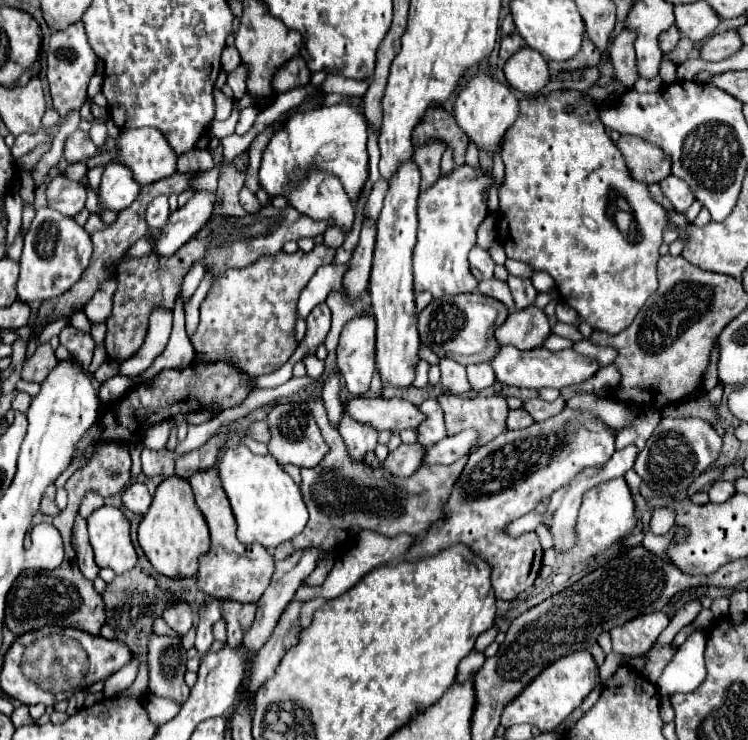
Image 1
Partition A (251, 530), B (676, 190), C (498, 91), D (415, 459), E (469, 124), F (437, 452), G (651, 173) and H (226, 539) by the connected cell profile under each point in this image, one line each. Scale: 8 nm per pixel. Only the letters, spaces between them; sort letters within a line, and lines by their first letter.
A
B
C E
D
F
G
H

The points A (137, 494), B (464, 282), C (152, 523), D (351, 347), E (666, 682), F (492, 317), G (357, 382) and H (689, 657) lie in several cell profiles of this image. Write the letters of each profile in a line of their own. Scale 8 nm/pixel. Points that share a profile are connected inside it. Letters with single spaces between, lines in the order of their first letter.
A
B
C
D G
E H
F

